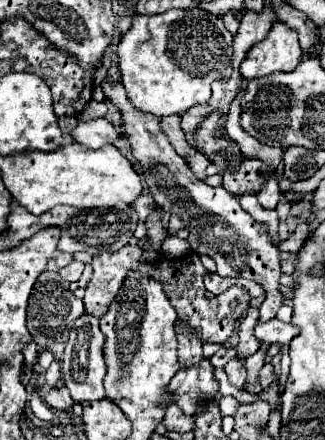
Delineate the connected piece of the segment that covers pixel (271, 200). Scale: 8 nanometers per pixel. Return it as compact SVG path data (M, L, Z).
M270 176L270 178L264 182L264 186L260 188L260 192L258 192L256 196L258 196L262 208L266 208L266 210L274 210L276 204L278 204L278 198L280 198L278 180L276 180L274 176Z

